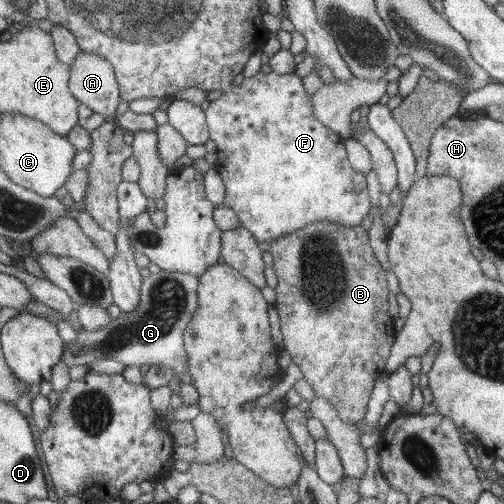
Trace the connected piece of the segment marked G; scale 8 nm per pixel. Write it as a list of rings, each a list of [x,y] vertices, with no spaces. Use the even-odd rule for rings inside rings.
[[[162,269],[156,273],[144,272],[137,309],[120,313],[100,330],[81,330],[72,344],[66,345],[63,360],[69,368],[105,358],[114,358],[126,366],[166,364],[180,377],[183,372],[188,371],[183,336],[199,305],[198,285],[198,277],[193,274]]]

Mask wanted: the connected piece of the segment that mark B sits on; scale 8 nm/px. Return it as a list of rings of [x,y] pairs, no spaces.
[[[320,220],[318,222],[311,222],[300,230],[277,238],[271,243],[271,249],[269,250],[274,262],[273,269],[278,279],[278,284],[275,288],[276,302],[274,306],[278,312],[279,322],[281,323],[280,330],[283,338],[282,348],[290,355],[292,362],[300,367],[301,372],[305,376],[305,380],[309,381],[316,396],[323,396],[325,400],[335,408],[338,412],[338,417],[340,417],[344,423],[357,424],[361,423],[365,418],[371,392],[373,391],[376,379],[381,373],[385,372],[386,361],[396,335],[394,318],[388,315],[389,290],[385,270],[382,269],[382,265],[380,265],[368,244],[367,230],[361,224],[358,226],[342,226],[335,222]]]

